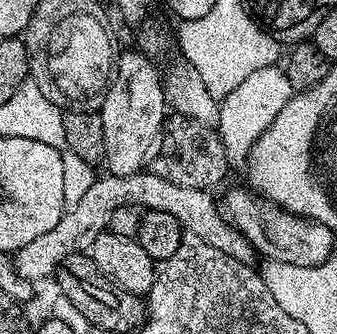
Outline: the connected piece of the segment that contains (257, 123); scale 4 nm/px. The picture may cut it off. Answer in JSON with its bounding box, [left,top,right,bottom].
[216,66,295,166]

